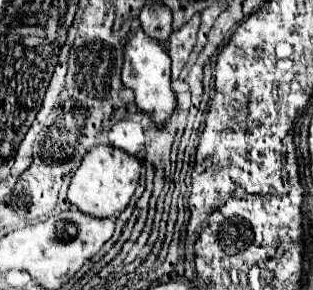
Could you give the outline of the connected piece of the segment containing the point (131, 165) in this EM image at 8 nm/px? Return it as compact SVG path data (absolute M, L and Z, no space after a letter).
M96 145L92 147L76 173L72 175L70 187L68 187L68 199L82 211L92 217L114 217L126 209L130 203L130 197L134 195L140 179L140 161L112 145Z

